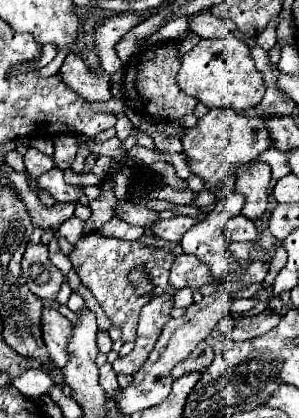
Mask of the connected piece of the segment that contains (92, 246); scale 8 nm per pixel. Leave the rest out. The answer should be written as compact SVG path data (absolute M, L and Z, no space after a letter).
M90 232L74 244L70 258L72 258L72 264L74 264L82 284L94 294L94 298L100 302L100 306L104 308L104 312L112 320L112 324L122 328L124 346L120 350L120 356L126 356L134 348L140 310L150 300L150 296L136 294L136 286L128 280L128 274L132 268L142 268L142 270L146 270L148 278L152 280L152 276L154 276L152 270L170 270L176 256L168 248L152 248L142 242L126 242L126 240L118 240L118 238L106 238L100 232Z

